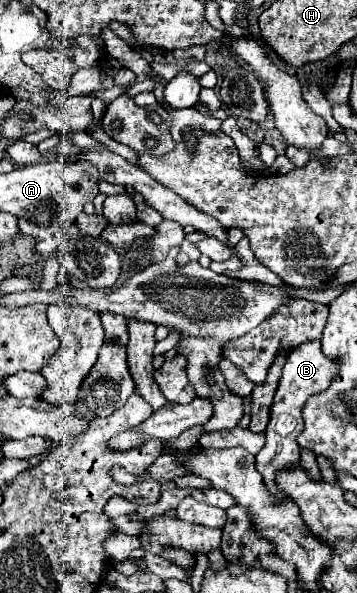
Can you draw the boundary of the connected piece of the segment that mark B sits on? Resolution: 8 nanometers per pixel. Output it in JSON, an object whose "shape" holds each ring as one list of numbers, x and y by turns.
{"shape":[[306,341,298,345,298,349,290,351,286,365,282,369,282,377,278,383,278,391,276,391,272,409,270,409,270,423,266,427,266,445,256,455,256,467,262,473,266,485,272,489,272,493,278,491,274,483,274,473,278,469,298,465,300,461,300,447,296,443,296,437,304,429,302,405,306,403,310,395,326,391,330,387,330,381,334,379,334,373,338,373,338,365,334,367,334,361,330,361,330,357,324,357,320,349,320,341]]}

